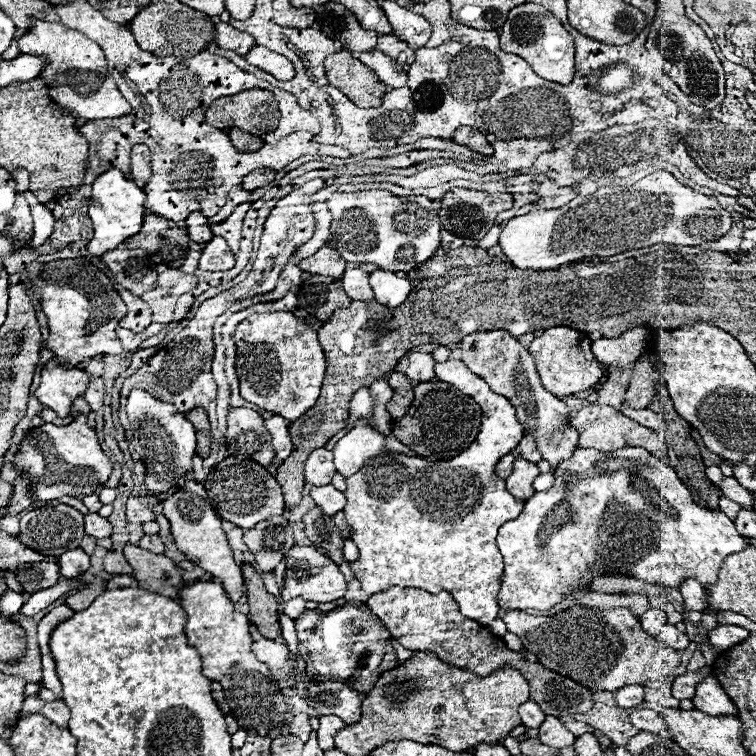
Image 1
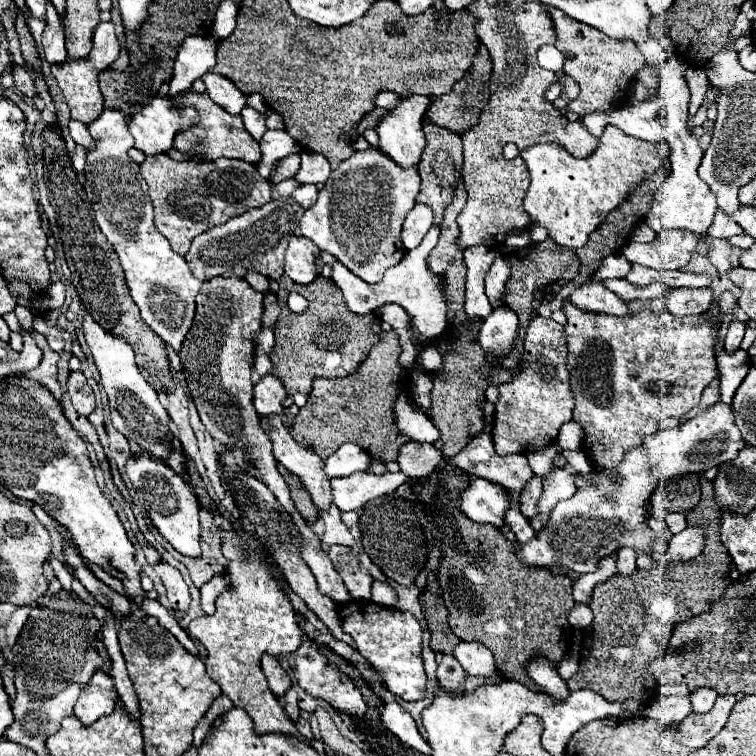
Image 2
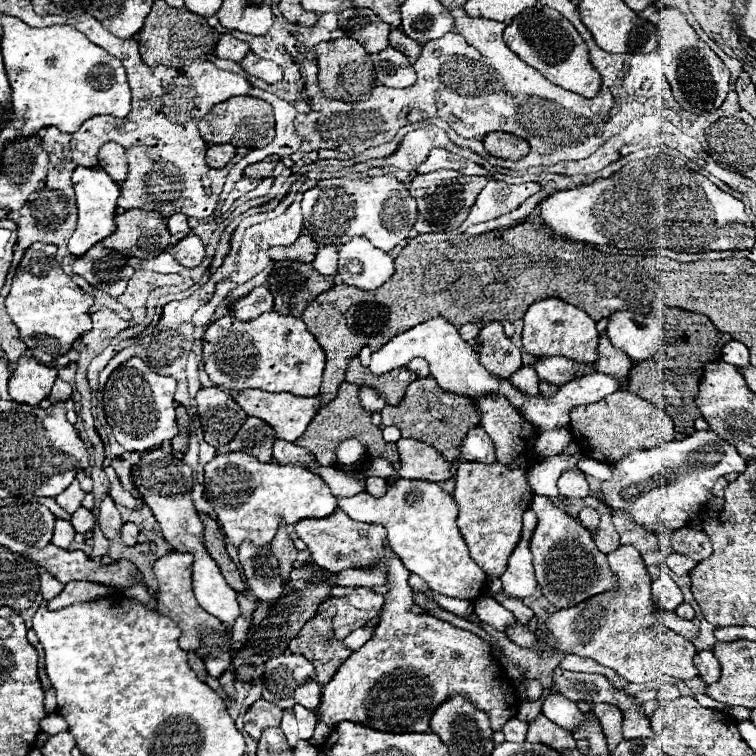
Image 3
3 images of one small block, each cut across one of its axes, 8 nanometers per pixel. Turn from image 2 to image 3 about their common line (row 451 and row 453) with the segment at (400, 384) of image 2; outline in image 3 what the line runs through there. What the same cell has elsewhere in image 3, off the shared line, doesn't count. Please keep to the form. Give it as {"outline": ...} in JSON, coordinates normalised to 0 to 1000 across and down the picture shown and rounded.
{"outline":[[[452,505],[450,513],[447,513],[444,526],[437,529],[434,534],[429,534],[421,542],[421,548],[407,561],[405,571],[399,574],[399,579],[394,579],[389,587],[410,595],[426,616],[444,616],[444,598],[442,598],[444,587],[450,587],[452,582],[460,582],[460,579],[474,579],[481,587],[481,593],[484,593],[484,608],[492,608],[492,606],[503,603],[503,606],[511,606],[516,611],[529,611],[524,587],[505,582],[505,577],[503,577],[505,569],[492,561],[489,545],[481,542],[479,534],[476,534],[476,529],[474,529],[474,519],[476,519],[476,511]]]}

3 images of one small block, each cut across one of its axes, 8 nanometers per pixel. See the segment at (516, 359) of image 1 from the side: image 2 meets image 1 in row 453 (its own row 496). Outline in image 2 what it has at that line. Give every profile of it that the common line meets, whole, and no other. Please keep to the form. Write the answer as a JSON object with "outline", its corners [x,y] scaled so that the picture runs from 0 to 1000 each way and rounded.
{"outline":[[[735,619],[735,624],[722,627],[720,632],[720,651],[712,661],[712,683],[706,683],[704,693],[712,698],[722,698],[722,693],[728,690],[728,680],[730,672],[741,664],[741,661],[751,661],[759,656],[762,651],[762,640],[759,640],[759,630],[746,622],[746,619]]]}

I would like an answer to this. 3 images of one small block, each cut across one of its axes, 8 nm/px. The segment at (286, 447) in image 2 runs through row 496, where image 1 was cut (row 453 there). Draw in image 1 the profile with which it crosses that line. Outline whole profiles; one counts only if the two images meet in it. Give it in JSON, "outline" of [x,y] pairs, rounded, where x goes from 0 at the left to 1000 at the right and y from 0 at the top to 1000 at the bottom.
{"outline":[[[431,593],[415,595],[407,603],[405,616],[402,616],[405,638],[413,640],[413,643],[431,643],[431,640],[437,640],[442,624],[444,624],[444,619],[442,619],[442,611],[439,611],[439,598],[431,595]]]}

